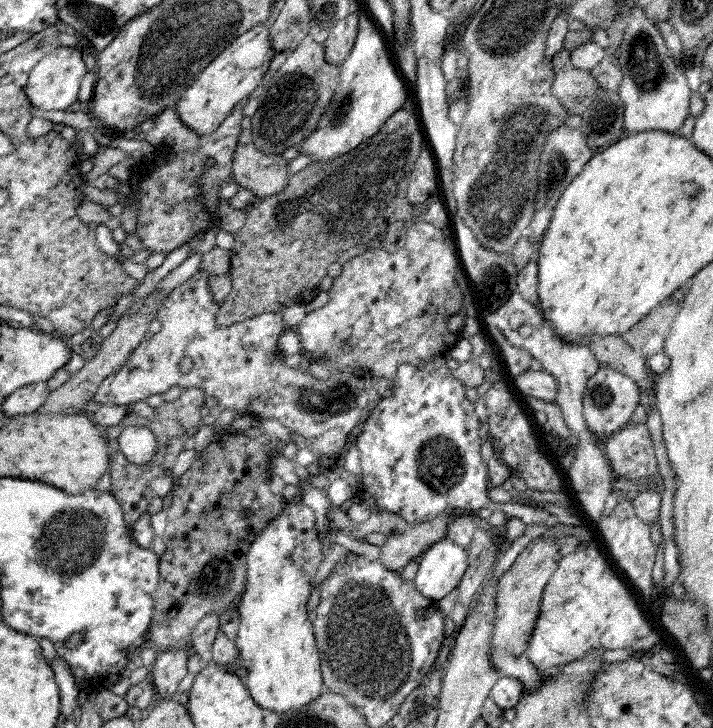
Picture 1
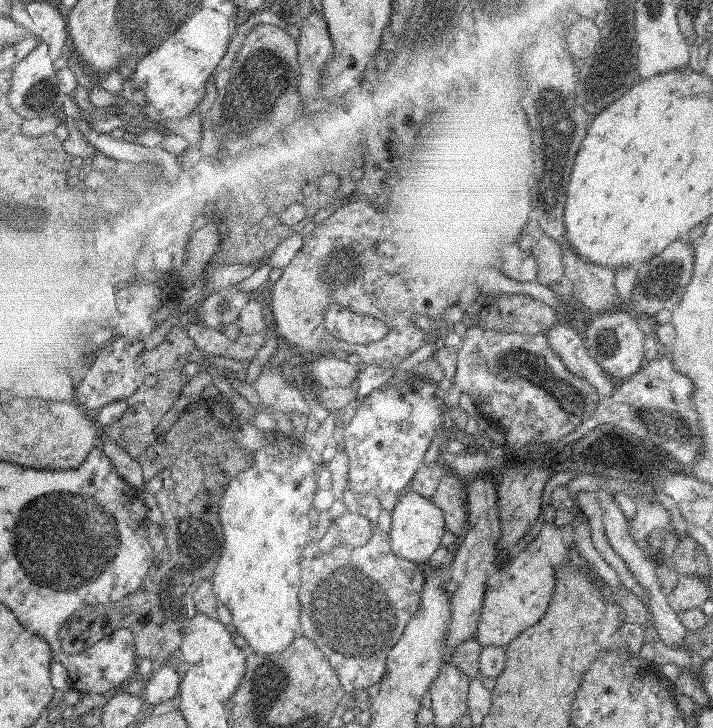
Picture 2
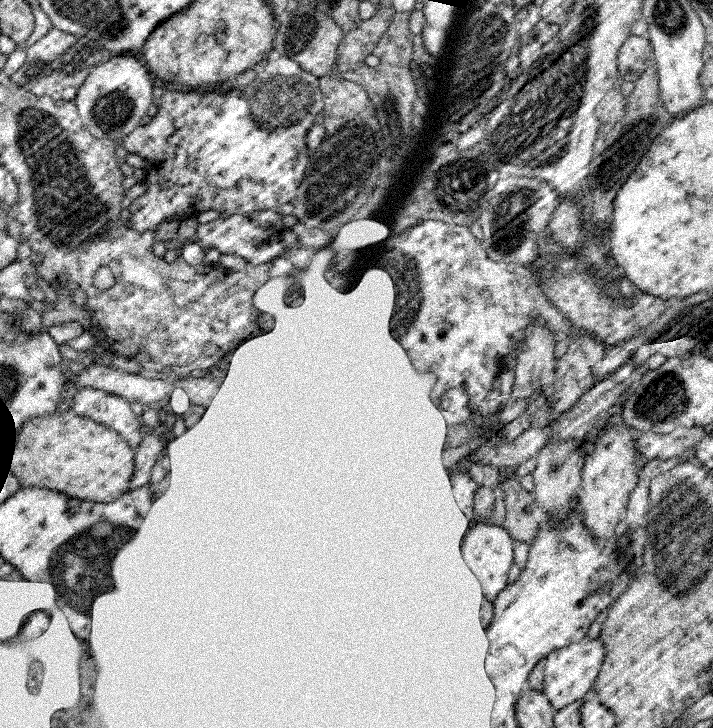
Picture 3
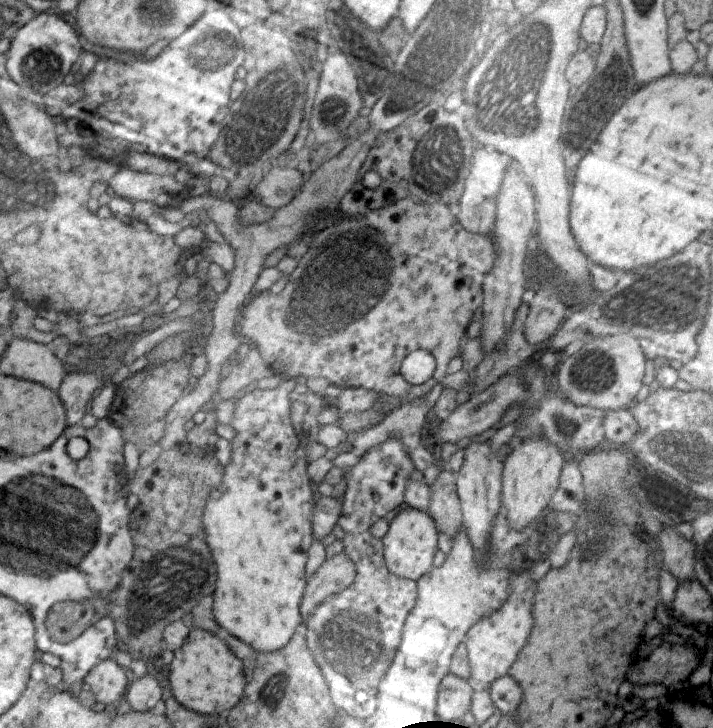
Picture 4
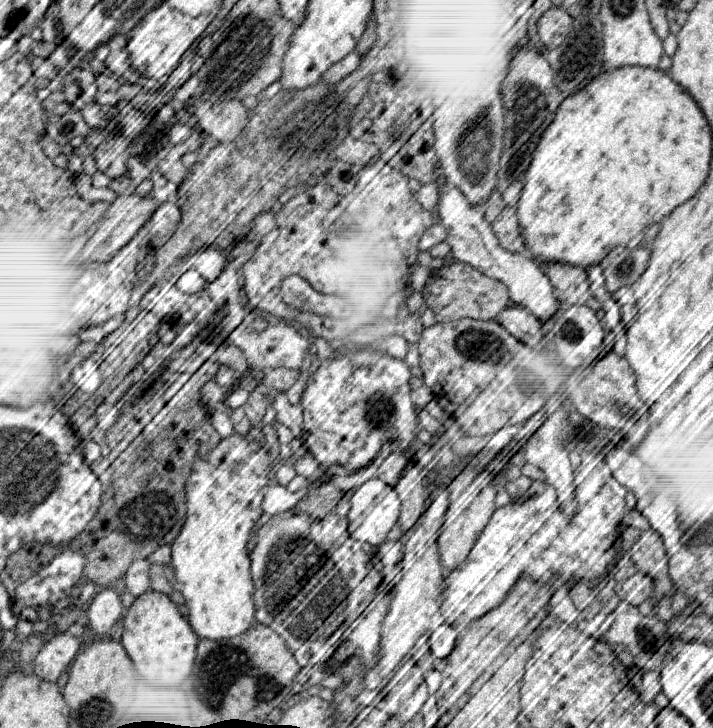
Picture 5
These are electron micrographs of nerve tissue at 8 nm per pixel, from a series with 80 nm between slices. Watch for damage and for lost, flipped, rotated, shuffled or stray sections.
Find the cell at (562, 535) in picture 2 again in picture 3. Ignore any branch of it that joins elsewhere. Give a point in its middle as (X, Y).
(568, 673)

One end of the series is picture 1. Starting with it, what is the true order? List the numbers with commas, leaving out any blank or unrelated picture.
1, 5, 2, 4, 3

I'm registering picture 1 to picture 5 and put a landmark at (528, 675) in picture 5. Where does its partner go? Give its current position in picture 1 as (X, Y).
(601, 724)

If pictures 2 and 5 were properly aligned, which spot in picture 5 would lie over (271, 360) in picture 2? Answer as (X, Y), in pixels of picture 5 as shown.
(231, 337)

